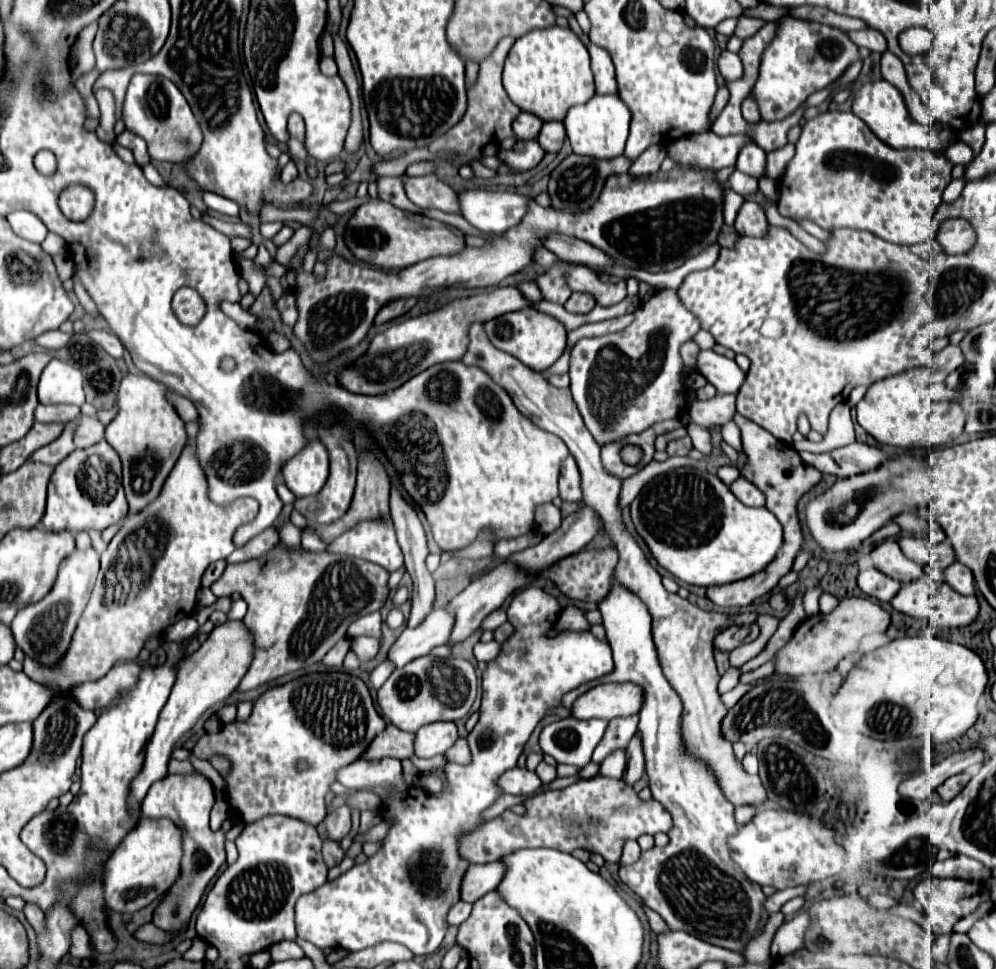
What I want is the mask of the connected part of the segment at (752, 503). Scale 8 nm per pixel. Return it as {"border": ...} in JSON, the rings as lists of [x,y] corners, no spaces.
{"border":[[[738,477],[730,485],[730,491],[748,507],[764,507],[766,505],[766,495],[754,483],[750,483],[746,477]]]}

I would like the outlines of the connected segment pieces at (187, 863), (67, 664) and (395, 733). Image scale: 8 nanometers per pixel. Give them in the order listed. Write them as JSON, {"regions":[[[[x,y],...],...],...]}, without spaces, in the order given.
{"regions":[[[[168,775],[164,781],[158,781],[152,785],[148,795],[142,801],[142,815],[148,819],[170,819],[174,825],[182,831],[182,863],[180,863],[180,875],[172,883],[172,887],[166,891],[166,895],[160,899],[160,903],[154,909],[152,923],[172,935],[178,935],[186,929],[194,909],[198,907],[206,885],[210,879],[218,873],[220,865],[226,861],[225,833],[232,827],[232,820],[228,818],[218,831],[212,831],[208,825],[210,809],[214,805],[214,787],[212,783],[202,775]]],[[[186,445],[160,495],[142,511],[120,521],[118,533],[102,553],[96,587],[60,669],[40,669],[26,657],[24,673],[42,685],[44,681],[84,683],[102,679],[118,659],[136,659],[150,635],[192,615],[202,573],[210,563],[226,559],[236,549],[232,545],[236,529],[250,523],[256,513],[258,503],[248,497],[228,505],[210,501],[196,447]]],[[[388,725],[384,733],[380,733],[376,741],[372,741],[372,749],[364,753],[364,759],[384,759],[384,757],[410,759],[414,755],[414,739],[416,735],[396,729],[394,725]]]]}

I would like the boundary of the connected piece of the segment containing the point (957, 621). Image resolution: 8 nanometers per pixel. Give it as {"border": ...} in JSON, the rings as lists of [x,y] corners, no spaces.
{"border":[[[912,581],[912,585],[904,585],[898,595],[892,599],[892,607],[904,615],[916,617],[916,619],[924,619],[934,627],[944,627],[944,629],[952,629],[952,627],[968,627],[976,621],[980,605],[976,601],[976,597],[964,597],[956,591],[950,589],[950,585],[946,583],[926,583],[926,581]]]}

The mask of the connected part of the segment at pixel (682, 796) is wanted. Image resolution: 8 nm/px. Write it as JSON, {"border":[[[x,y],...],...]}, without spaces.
{"border":[[[612,579],[612,589],[608,595],[598,603],[598,609],[602,613],[602,625],[606,629],[606,639],[614,653],[614,671],[606,677],[594,679],[590,683],[584,683],[572,691],[568,691],[562,697],[562,705],[570,709],[574,699],[582,693],[586,693],[590,687],[596,687],[600,683],[620,683],[620,681],[632,681],[638,687],[642,687],[644,703],[640,709],[640,723],[638,723],[638,737],[644,743],[644,757],[646,757],[646,775],[650,777],[650,791],[656,801],[660,801],[672,815],[674,827],[670,829],[668,837],[670,843],[666,847],[652,847],[648,851],[640,853],[640,859],[632,865],[620,867],[620,879],[626,883],[636,895],[640,895],[652,911],[656,911],[670,929],[674,931],[686,931],[706,943],[730,949],[730,951],[742,951],[746,943],[752,939],[756,929],[760,927],[760,915],[762,915],[762,903],[766,895],[762,889],[748,881],[744,873],[740,873],[738,865],[732,865],[728,857],[726,837],[736,833],[734,805],[728,803],[724,797],[724,791],[718,785],[716,775],[710,771],[710,767],[696,755],[692,755],[686,747],[681,735],[681,714],[683,705],[681,699],[668,683],[668,679],[662,673],[658,653],[652,641],[652,617],[640,597],[636,597],[632,591],[628,591],[620,581]]]}

